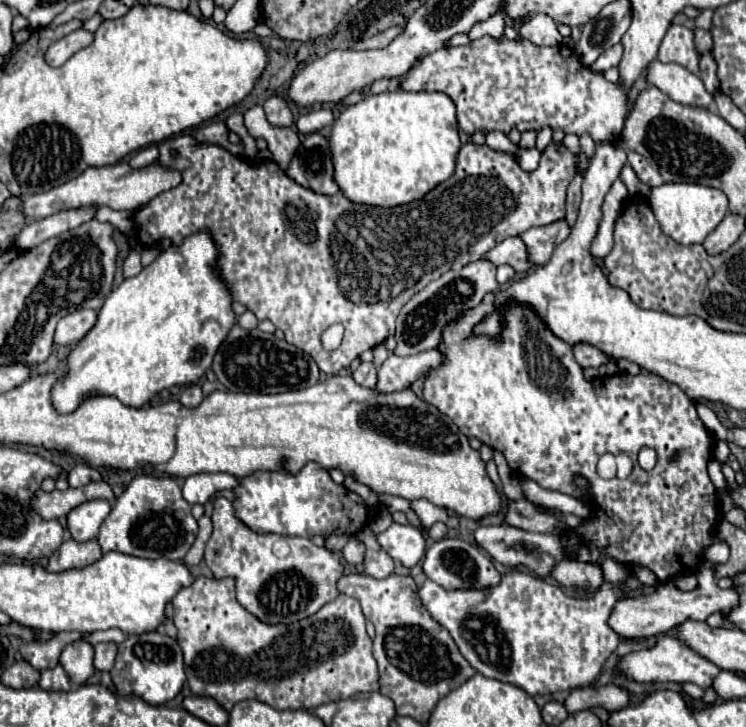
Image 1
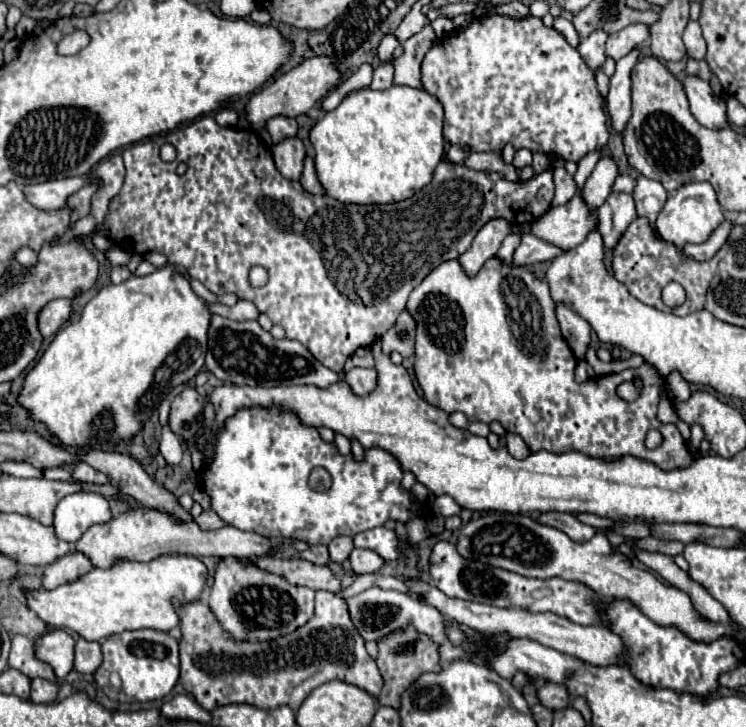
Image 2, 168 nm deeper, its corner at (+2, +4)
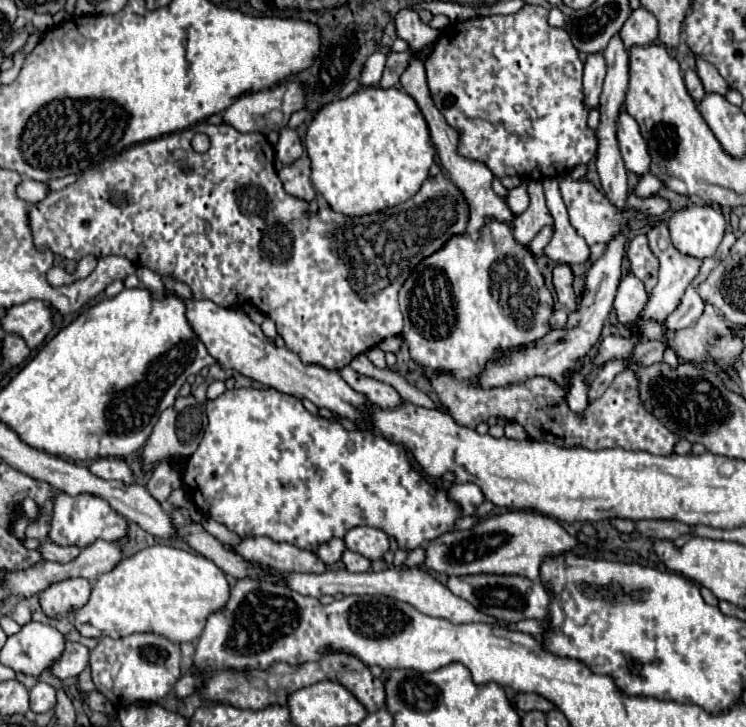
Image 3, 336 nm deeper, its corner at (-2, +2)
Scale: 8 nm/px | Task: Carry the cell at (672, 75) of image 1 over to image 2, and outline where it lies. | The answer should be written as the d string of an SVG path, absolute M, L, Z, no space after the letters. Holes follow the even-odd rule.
M686 76L682 82L690 102L690 112L702 126L710 130L722 130L730 126L726 114L726 102L712 92L708 82L696 76Z

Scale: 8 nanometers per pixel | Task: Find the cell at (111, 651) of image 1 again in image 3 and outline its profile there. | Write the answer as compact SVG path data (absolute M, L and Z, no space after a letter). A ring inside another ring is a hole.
M68 642L62 658L52 666L52 672L60 680L68 676L80 676L88 666L88 660L90 660L90 650L86 646L82 646L80 642Z

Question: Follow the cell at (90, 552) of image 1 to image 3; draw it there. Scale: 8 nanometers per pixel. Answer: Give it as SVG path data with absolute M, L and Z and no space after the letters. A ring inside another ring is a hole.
M72 578L62 580L60 584L50 584L44 592L40 592L40 604L42 610L48 616L56 614L68 614L74 608L80 608L90 598L90 582L84 578Z

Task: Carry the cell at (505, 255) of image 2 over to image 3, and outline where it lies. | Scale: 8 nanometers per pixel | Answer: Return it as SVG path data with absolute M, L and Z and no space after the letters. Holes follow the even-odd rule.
M530 180L528 182L528 194L530 194L530 206L524 214L516 216L514 228L512 228L516 242L522 246L528 246L534 240L534 236L542 230L542 226L552 224L552 216L550 216L548 206L546 206L542 182Z

